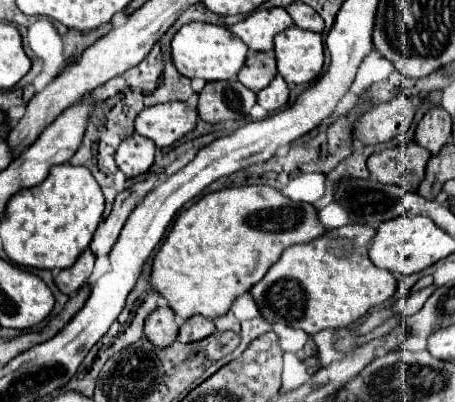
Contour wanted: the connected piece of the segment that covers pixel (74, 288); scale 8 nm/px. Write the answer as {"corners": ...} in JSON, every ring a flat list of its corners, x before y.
{"corners":[[86,250,84,254,80,254,80,258,74,262,74,266,56,272,54,284,58,286,58,290,62,294,74,296,78,292,78,288,82,288,88,282,90,274,92,274,92,266,94,266,94,256,90,254,90,250]]}

